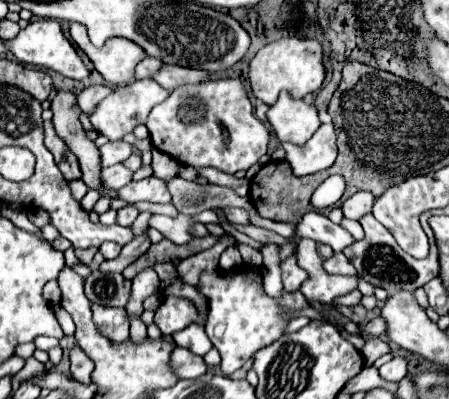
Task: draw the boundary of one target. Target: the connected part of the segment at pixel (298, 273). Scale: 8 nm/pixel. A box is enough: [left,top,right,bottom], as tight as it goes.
[280,256,308,292]

